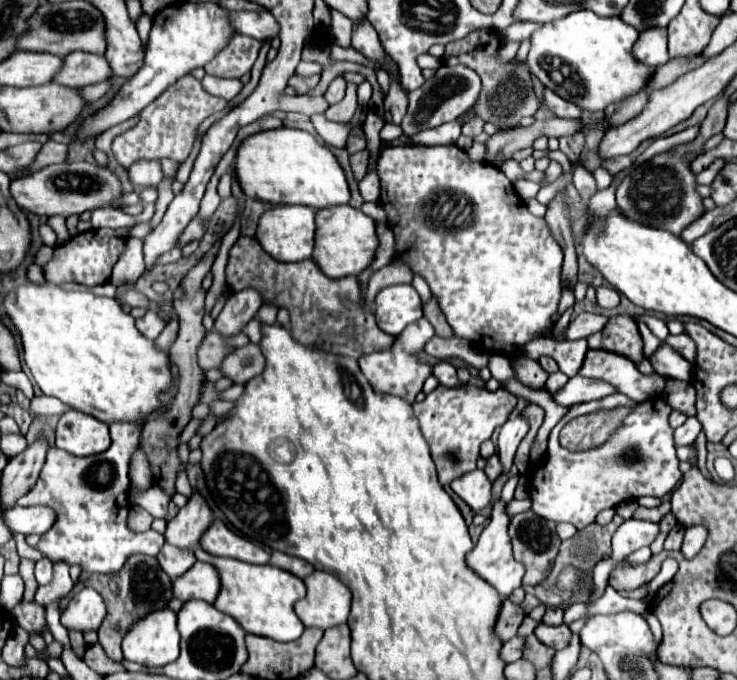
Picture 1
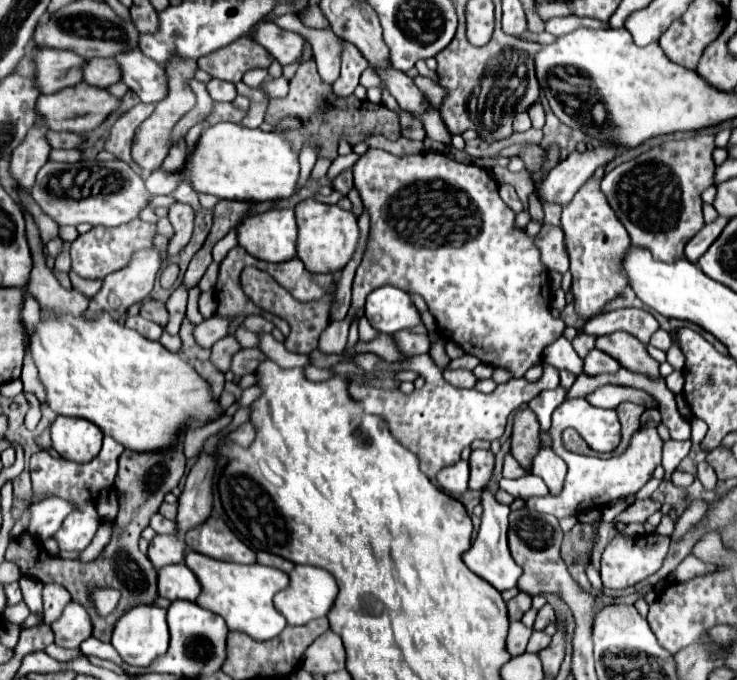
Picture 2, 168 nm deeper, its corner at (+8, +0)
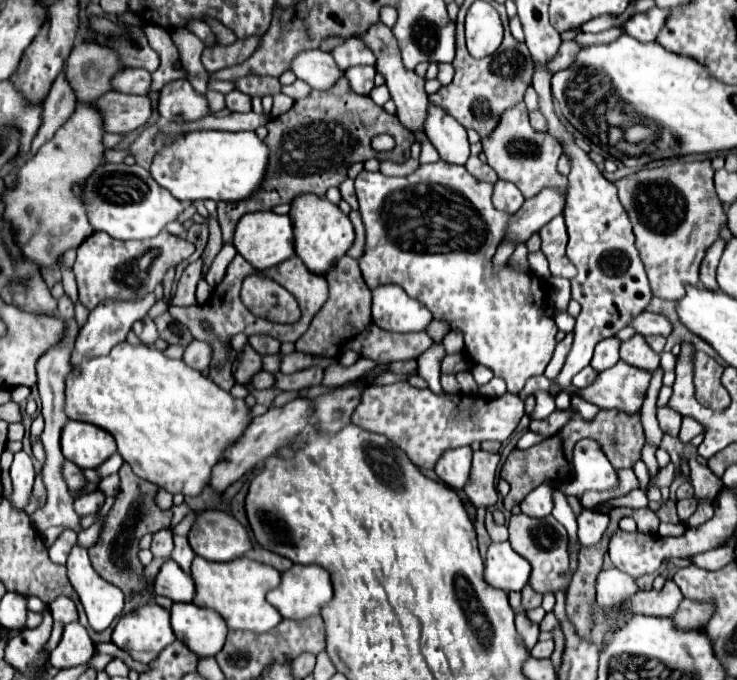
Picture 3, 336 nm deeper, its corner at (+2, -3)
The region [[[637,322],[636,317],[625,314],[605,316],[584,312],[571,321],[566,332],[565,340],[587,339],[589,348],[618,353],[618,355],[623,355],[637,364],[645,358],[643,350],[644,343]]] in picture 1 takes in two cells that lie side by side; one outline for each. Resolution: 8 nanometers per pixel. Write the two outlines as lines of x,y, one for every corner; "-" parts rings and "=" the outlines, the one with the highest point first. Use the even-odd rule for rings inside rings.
584,312
569,324
565,340
587,339
593,333
599,333
608,324
609,316
=
625,314
609,316
604,329
587,338
589,348
612,351
627,357
635,364
640,363
645,356
637,322
636,317

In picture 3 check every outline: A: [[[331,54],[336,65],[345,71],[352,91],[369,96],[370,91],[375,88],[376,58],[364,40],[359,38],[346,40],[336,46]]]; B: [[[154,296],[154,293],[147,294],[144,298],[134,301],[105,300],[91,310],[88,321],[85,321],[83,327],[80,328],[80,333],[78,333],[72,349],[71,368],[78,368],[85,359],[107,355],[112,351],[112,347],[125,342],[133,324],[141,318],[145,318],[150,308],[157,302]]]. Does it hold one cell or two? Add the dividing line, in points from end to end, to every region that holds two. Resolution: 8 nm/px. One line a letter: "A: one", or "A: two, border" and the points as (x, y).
A: two, border (374, 67), (372, 65), (356, 64), (350, 66), (345, 71)
B: one

